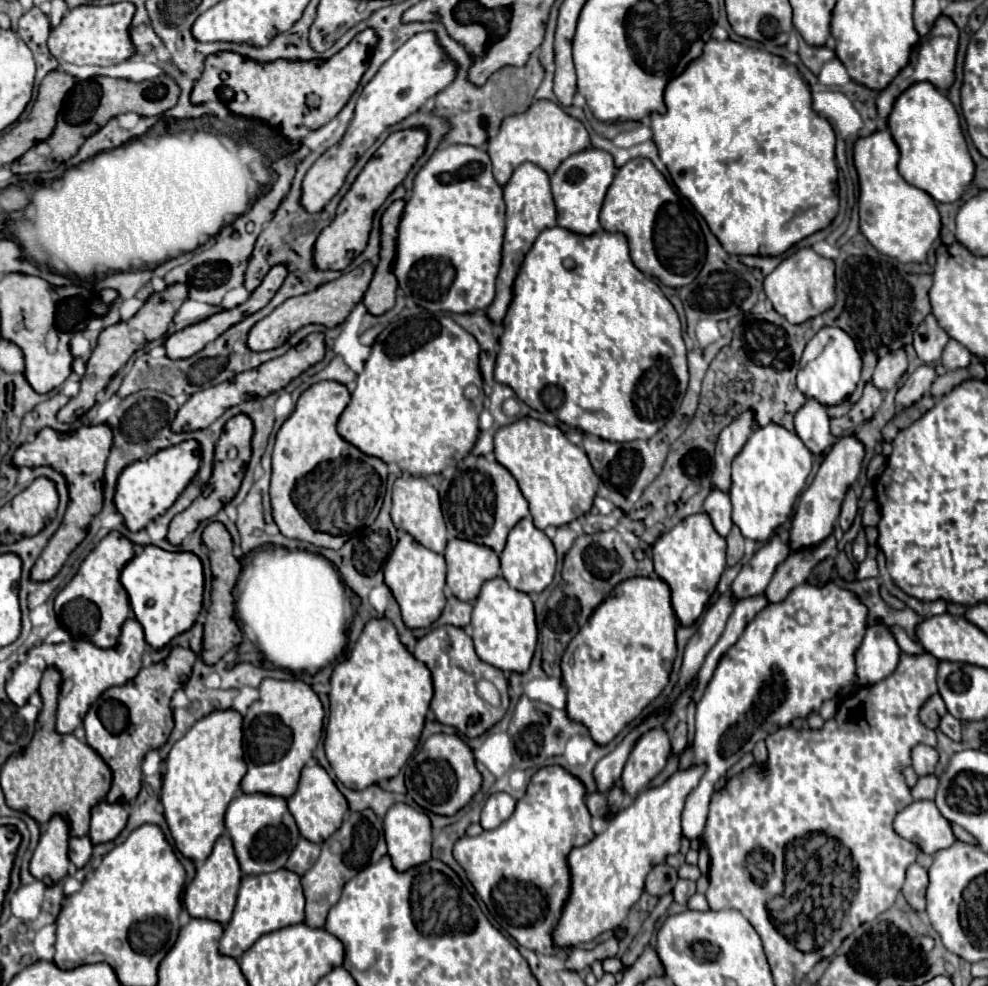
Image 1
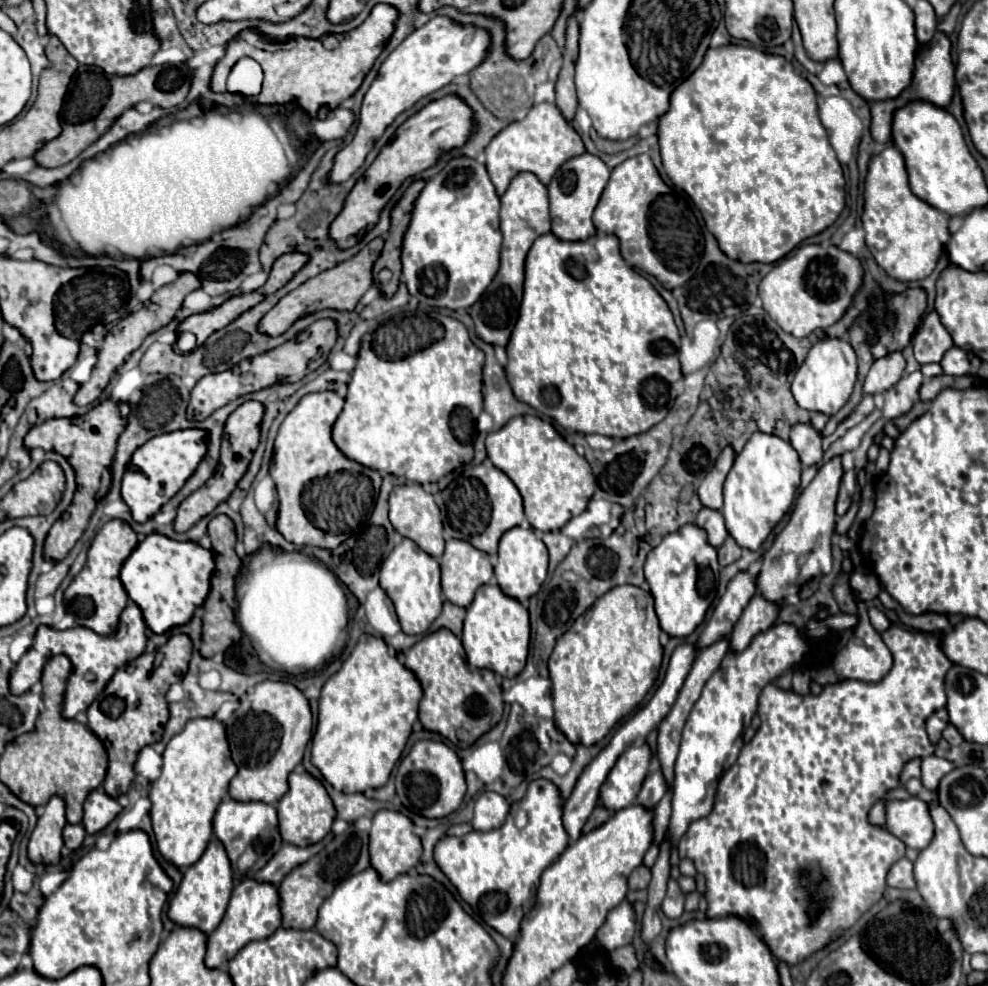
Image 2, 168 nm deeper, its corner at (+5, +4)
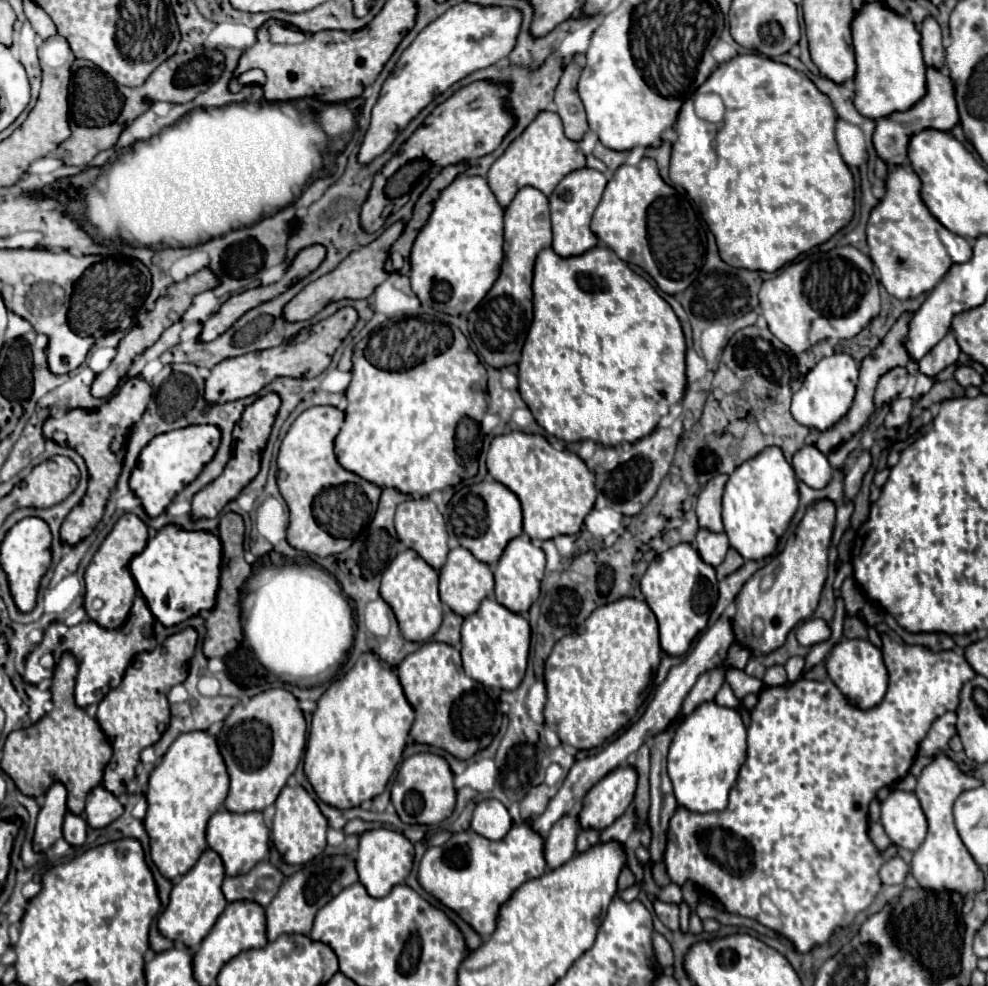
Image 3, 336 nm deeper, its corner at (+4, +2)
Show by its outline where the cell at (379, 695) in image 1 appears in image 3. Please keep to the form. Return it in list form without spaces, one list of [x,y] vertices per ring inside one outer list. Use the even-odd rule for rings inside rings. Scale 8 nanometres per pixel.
[[[364,653],[358,663],[318,699],[318,707],[312,715],[310,735],[304,753],[304,775],[310,781],[314,793],[330,807],[352,809],[362,801],[380,795],[400,763],[410,725],[416,713],[404,697],[402,685],[390,667],[384,667],[372,653]]]

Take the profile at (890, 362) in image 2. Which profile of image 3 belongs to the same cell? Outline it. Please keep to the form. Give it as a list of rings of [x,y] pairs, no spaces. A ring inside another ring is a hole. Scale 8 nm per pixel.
[[[904,367],[892,369],[890,373],[882,375],[878,389],[876,389],[876,395],[874,395],[874,405],[882,407],[882,405],[890,403],[894,397],[900,395],[900,391],[904,389],[906,383],[908,383],[908,371]]]

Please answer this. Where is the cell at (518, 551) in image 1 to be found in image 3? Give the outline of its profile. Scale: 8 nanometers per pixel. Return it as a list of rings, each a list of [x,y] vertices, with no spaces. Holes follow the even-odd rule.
[[[516,537],[514,541],[510,541],[508,547],[504,549],[502,559],[494,567],[496,601],[514,613],[526,613],[540,595],[540,581],[544,577],[544,565],[546,565],[544,551],[540,547],[534,547],[528,537]]]

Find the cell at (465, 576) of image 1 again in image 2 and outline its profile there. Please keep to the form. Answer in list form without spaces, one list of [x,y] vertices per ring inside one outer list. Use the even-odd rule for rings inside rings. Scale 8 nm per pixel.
[[[459,539],[447,541],[439,565],[445,599],[459,607],[469,607],[477,587],[493,579],[493,565],[489,555]]]

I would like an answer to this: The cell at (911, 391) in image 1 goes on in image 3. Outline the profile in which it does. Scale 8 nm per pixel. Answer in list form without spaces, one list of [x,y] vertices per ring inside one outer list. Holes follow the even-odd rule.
[[[894,399],[892,405],[890,405],[890,413],[886,415],[886,421],[884,421],[884,427],[886,429],[896,429],[900,425],[904,425],[910,417],[910,411],[912,411],[912,399]]]

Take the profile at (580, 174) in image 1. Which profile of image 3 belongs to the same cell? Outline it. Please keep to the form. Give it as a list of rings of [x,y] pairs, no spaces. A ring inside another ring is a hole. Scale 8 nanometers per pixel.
[[[578,169],[574,173],[568,173],[558,187],[554,189],[554,193],[550,195],[550,213],[552,213],[552,233],[554,233],[554,241],[552,241],[552,249],[560,255],[560,257],[574,257],[574,255],[582,255],[588,249],[596,247],[598,237],[590,231],[590,219],[594,215],[594,209],[598,207],[604,187],[606,187],[608,179],[596,171],[596,169]]]

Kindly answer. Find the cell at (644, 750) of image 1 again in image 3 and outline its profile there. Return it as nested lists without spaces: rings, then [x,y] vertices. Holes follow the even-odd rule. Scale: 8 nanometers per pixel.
[[[618,767],[598,781],[584,797],[578,823],[582,829],[602,831],[612,825],[632,803],[636,791],[636,771]]]

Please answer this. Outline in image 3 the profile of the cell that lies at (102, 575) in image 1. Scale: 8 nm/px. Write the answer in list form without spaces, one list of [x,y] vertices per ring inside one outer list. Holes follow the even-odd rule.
[[[126,513],[120,517],[120,521],[114,525],[112,533],[104,539],[104,543],[100,545],[100,549],[96,551],[92,563],[86,569],[84,581],[86,581],[86,597],[84,597],[84,607],[88,611],[88,617],[92,621],[96,621],[98,625],[102,625],[104,629],[118,629],[132,607],[134,595],[136,595],[136,583],[130,575],[128,563],[134,555],[138,555],[140,551],[144,551],[148,541],[148,527],[146,523],[134,515],[134,513]],[[94,599],[102,599],[104,607],[102,609],[94,609],[92,601]]]

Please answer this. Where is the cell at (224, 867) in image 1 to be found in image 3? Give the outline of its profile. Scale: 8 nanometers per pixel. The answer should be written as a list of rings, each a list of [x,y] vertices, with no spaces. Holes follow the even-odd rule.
[[[206,849],[198,863],[182,875],[170,893],[170,903],[158,917],[158,931],[162,937],[172,939],[174,943],[182,943],[188,949],[198,949],[206,933],[212,929],[218,915],[224,911],[226,901],[222,901],[222,881],[224,881],[224,865],[212,849]]]

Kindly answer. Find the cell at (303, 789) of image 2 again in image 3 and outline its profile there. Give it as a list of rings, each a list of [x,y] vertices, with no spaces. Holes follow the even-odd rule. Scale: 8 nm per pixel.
[[[286,785],[280,791],[274,807],[276,807],[276,815],[272,819],[272,841],[282,861],[288,865],[304,865],[314,857],[318,857],[326,847],[328,823],[320,813],[316,801],[308,795],[308,791],[302,789],[300,785],[294,785],[294,787]]]

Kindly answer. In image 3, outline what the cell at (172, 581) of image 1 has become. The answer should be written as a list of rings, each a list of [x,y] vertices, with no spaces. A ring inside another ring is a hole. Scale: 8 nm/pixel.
[[[170,523],[162,527],[156,537],[148,541],[146,549],[132,559],[130,571],[152,615],[162,625],[170,627],[214,607],[220,581],[220,563],[222,543],[218,535],[210,531],[186,531],[180,525]]]

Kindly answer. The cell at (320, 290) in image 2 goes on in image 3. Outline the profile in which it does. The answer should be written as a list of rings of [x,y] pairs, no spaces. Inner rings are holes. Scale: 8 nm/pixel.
[[[396,221],[378,239],[374,239],[370,245],[362,247],[360,251],[350,253],[350,257],[346,257],[346,261],[342,261],[342,265],[338,265],[338,269],[334,269],[334,271],[322,275],[318,281],[312,281],[310,285],[306,285],[290,301],[290,305],[286,305],[286,321],[306,321],[306,319],[314,317],[320,309],[324,309],[332,301],[340,301],[340,299],[366,299],[366,297],[370,297],[372,291],[382,281],[388,279],[388,273],[384,269],[384,263],[388,259],[388,251],[392,247],[392,243],[404,231],[404,225],[406,225],[404,221]]]

